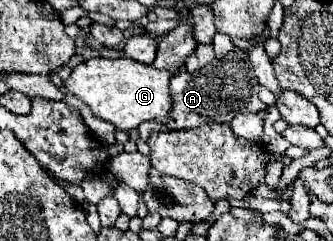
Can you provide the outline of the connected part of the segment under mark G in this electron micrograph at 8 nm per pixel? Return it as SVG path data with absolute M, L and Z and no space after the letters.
M90 57L90 61L82 61L74 67L72 75L64 81L64 89L84 101L96 117L112 123L118 131L130 131L142 121L156 119L158 123L166 123L164 115L170 111L168 83L170 71L166 69L156 69L128 57Z

